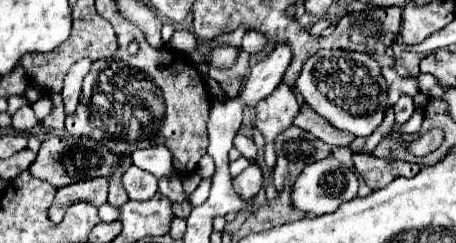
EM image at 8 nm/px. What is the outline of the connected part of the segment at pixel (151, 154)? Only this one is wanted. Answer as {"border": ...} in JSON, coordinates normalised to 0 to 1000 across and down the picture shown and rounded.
{"border":[[[346,597],[346,605],[329,605],[329,613],[307,613],[289,630],[289,663],[298,687],[355,728],[355,720],[386,720],[382,687],[377,687],[377,638],[364,605]]]}

